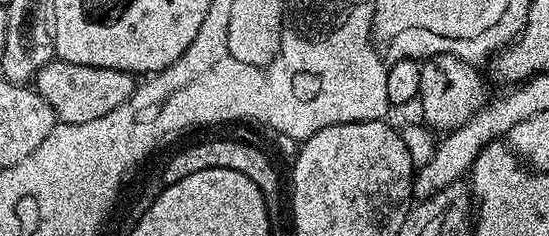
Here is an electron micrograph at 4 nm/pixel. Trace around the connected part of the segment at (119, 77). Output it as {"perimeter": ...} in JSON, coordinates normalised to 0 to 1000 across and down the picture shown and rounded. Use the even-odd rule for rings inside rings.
{"perimeter":[[[93,246],[77,292],[67,292],[58,356],[77,428],[98,470],[100,496],[111,521],[151,525],[175,500],[189,500],[189,483],[204,483],[204,466],[211,466],[219,432],[242,398],[248,339],[233,305]]]}

